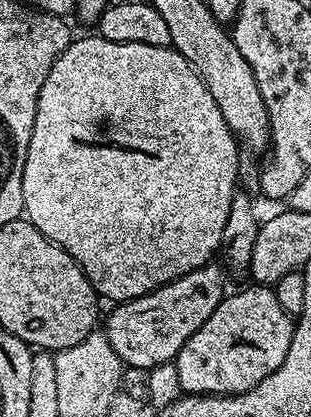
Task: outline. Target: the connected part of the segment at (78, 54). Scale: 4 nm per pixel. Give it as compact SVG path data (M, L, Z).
M91 34L87 40L75 39L58 55L40 90L32 138L28 142L28 154L22 171L24 216L36 226L36 230L40 230L40 234L60 245L82 267L88 282L103 301L135 300L144 294L155 292L162 284L171 284L192 270L203 268L215 259L222 246L224 222L228 222L228 206L232 206L232 198L239 187L239 147L239 141L224 122L224 114L220 114L220 106L216 106L212 94L208 94L208 86L198 77L194 67L173 47L121 44L103 40L97 34Z

